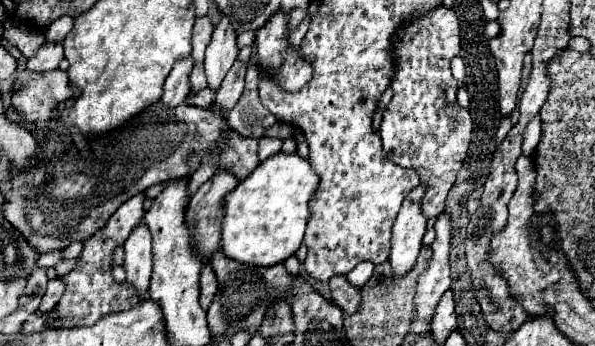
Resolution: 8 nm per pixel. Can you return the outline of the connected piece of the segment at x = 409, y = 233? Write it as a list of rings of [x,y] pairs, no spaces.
[[[418,185],[414,191],[410,191],[392,227],[392,249],[388,261],[392,265],[394,279],[404,277],[410,271],[422,247],[422,237],[426,233],[426,217],[420,211],[420,199],[424,187],[426,185]]]

